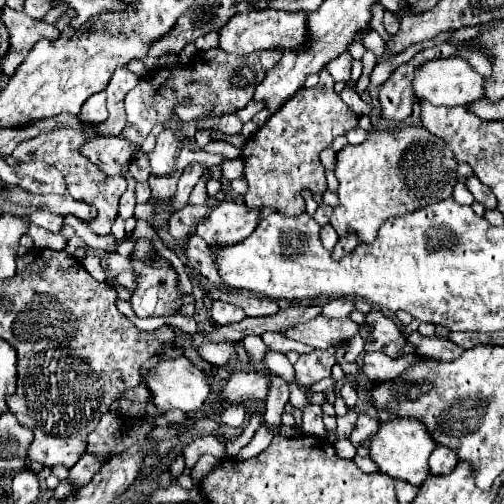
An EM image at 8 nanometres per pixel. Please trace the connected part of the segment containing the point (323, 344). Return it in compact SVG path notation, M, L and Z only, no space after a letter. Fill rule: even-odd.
M319 315L307 323L289 329L285 335L295 341L307 343L315 349L329 349L337 343L349 343L357 333L359 333L359 325L349 317L327 319Z

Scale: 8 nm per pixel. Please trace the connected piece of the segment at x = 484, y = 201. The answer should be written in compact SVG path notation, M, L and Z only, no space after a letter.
M477 177L467 179L467 189L473 193L475 201L479 201L485 209L497 209L497 197Z

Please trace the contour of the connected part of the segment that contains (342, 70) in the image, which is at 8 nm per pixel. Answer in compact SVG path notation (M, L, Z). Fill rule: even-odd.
M345 51L327 64L327 70L335 82L347 82L351 76L353 58L349 51Z

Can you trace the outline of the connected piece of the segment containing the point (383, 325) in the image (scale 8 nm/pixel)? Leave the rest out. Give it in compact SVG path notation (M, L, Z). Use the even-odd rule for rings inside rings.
M371 311L361 325L361 337L365 339L365 351L383 351L389 357L401 357L405 339L393 319L385 317L381 311Z

